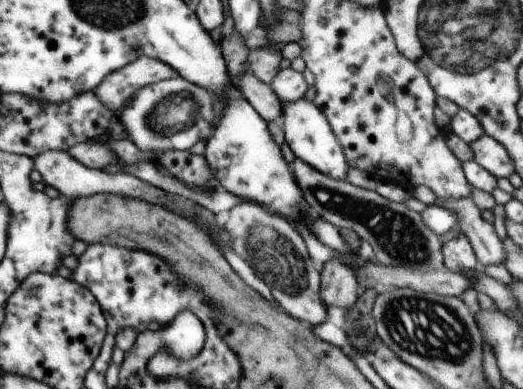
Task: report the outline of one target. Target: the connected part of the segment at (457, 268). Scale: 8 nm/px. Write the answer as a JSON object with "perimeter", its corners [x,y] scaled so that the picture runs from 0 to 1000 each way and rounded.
{"perimeter":[[[885,596],[878,609],[847,625],[847,658],[851,692],[864,699],[904,697],[916,684],[914,661],[908,656],[904,627]]]}

